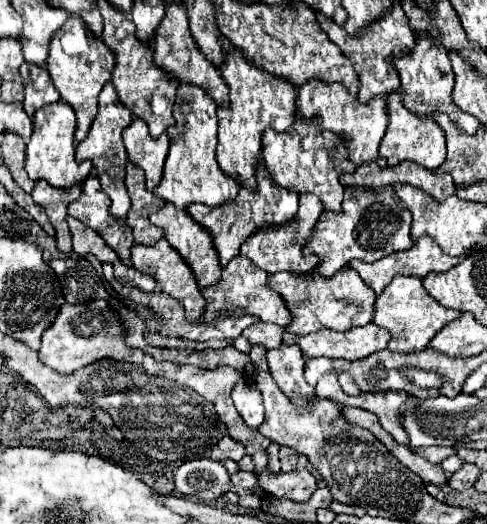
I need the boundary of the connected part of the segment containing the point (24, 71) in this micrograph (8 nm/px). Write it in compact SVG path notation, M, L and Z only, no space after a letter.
M22 64L20 76L24 82L24 110L28 116L34 116L36 110L40 110L46 104L54 104L60 100L60 94L56 92L46 68Z

